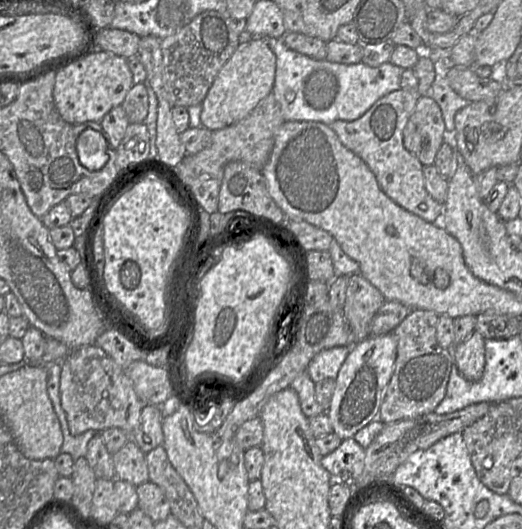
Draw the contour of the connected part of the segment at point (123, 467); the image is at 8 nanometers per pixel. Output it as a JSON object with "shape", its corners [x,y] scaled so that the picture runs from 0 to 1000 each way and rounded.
{"shape":[[[251,830],[215,860],[224,905],[266,919],[285,907],[278,856]]]}

